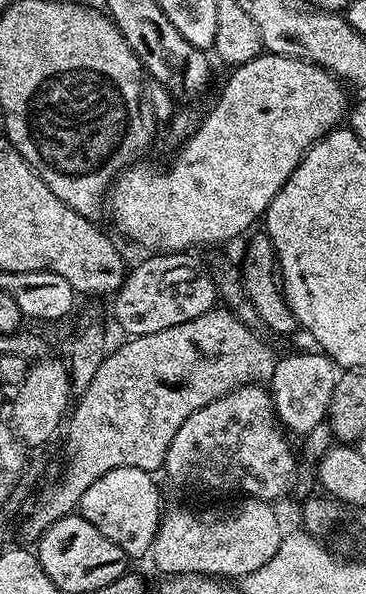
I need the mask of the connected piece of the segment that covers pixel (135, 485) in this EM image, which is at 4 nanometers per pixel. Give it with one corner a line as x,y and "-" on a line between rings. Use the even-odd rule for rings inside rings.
134,468
111,470
107,474
103,474
103,478
95,478
95,482
91,482
91,486
87,486
79,505
79,515
87,522
91,522
91,526
95,526
95,530
99,530
99,534
103,534
103,538
111,538
111,542
115,542
115,546
119,546
119,550
123,550
126,557
129,558
133,558
133,556
148,557
152,553
153,543
161,525
163,515
161,492
157,489
157,484
153,479
155,479
154,473

